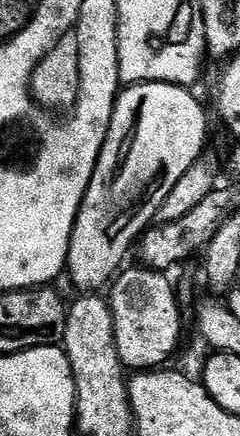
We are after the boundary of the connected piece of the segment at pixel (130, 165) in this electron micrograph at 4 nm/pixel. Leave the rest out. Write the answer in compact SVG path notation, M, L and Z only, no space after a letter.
M137 83L125 86L116 96L108 139L100 150L80 212L76 214L76 224L68 246L66 275L72 278L74 286L81 287L81 292L96 293L113 282L114 276L125 266L124 258L127 257L128 250L131 247L133 250L134 244L155 220L170 189L178 185L182 173L186 173L186 169L194 165L197 157L204 154L204 142L208 139L208 119L192 93L174 83Z

